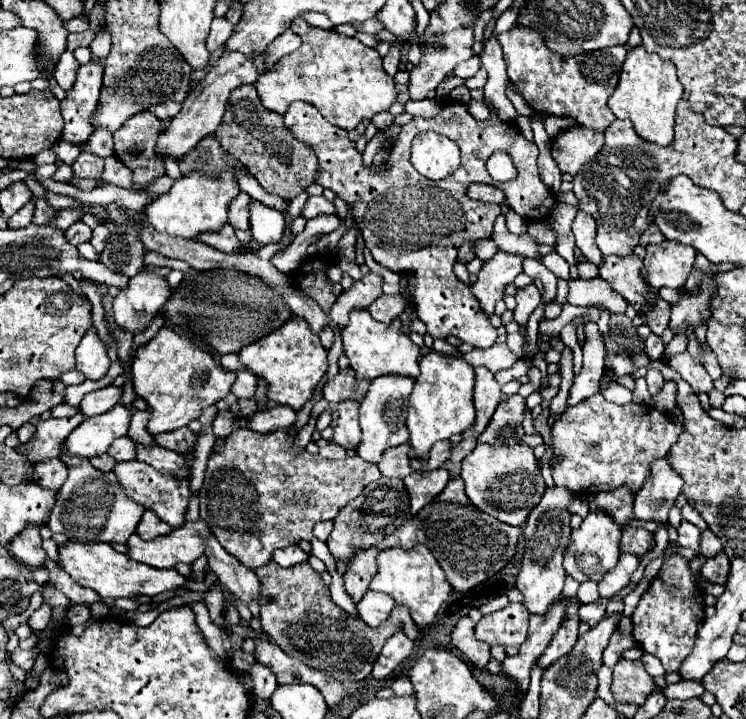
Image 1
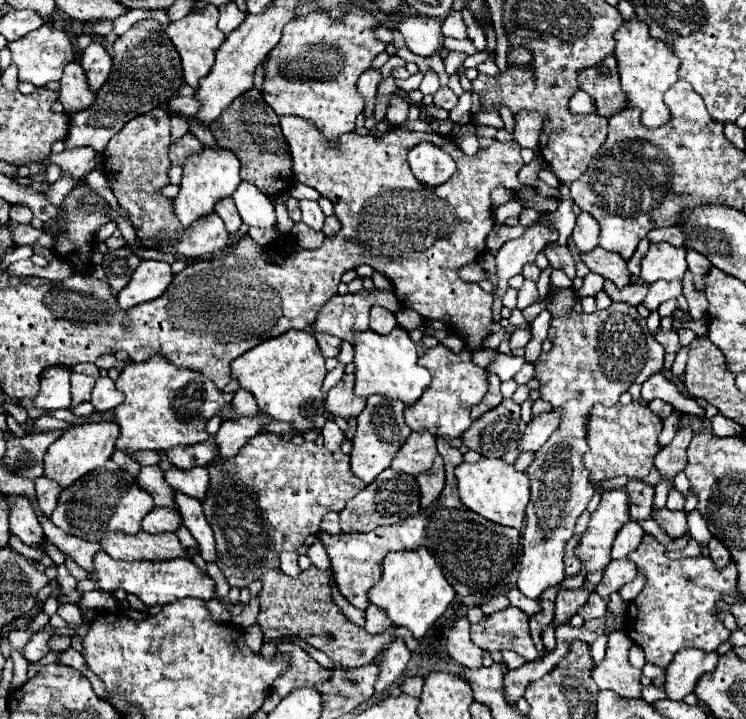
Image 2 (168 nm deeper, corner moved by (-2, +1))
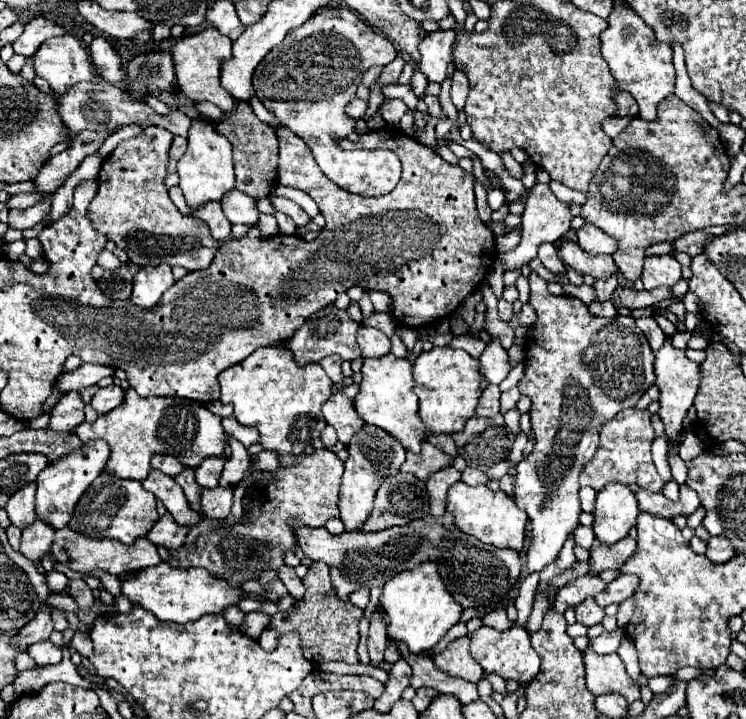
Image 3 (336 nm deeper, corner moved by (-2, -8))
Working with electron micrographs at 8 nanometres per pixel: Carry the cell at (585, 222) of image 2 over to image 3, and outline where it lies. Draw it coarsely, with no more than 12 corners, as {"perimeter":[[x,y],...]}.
{"perimeter":[[586,223],[578,245],[590,255],[616,251],[616,241]]}

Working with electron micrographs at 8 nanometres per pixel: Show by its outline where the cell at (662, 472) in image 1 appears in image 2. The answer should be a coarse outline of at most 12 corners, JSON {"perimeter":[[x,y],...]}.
{"perimeter":[[680,416],[674,440],[658,452],[654,464],[674,480],[686,466],[692,440],[690,422]]}

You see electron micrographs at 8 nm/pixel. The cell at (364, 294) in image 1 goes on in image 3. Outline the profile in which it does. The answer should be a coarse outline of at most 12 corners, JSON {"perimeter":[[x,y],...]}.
{"perimeter":[[330,305],[286,341],[298,365],[362,357],[360,325]]}

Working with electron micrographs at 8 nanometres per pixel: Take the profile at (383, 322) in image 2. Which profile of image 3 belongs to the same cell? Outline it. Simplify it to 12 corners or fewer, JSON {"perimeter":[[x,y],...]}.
{"perimeter":[[376,327],[358,331],[362,357],[382,357],[390,339]]}

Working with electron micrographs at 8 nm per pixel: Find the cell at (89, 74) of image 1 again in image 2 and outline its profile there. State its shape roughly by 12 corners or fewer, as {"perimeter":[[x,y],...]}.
{"perimeter":[[94,40],[82,54],[88,84],[98,90],[110,74],[112,58]]}

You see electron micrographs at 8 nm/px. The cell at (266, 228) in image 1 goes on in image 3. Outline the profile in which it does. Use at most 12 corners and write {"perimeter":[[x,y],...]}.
{"perimeter":[[232,189],[222,197],[230,223],[254,227],[256,199]]}

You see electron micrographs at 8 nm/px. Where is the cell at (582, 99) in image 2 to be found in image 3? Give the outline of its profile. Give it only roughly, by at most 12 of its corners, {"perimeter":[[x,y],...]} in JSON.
{"perimeter":[[606,117],[602,129],[614,139],[632,117]]}

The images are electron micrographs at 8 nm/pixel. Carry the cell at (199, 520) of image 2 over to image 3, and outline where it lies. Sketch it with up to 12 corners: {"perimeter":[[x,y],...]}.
{"perimeter":[[150,471],[146,491],[172,513],[178,525],[192,529],[202,515],[190,509],[186,495],[172,477]]}

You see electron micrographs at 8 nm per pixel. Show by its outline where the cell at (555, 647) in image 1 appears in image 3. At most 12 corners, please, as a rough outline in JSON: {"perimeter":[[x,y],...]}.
{"perimeter":[[578,577],[564,585],[554,599],[554,611],[596,597],[606,583],[600,577]]}

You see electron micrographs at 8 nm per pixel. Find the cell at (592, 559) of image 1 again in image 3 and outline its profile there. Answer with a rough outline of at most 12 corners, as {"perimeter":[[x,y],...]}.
{"perimeter":[[628,485],[596,495],[594,535],[612,545],[636,525]]}

